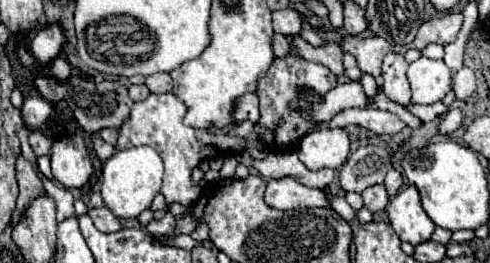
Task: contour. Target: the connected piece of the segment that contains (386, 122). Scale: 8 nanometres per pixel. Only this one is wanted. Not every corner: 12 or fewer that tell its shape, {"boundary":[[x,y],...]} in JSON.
{"boundary":[[347,109],[319,127],[361,125],[395,135],[407,125],[389,111]]}

